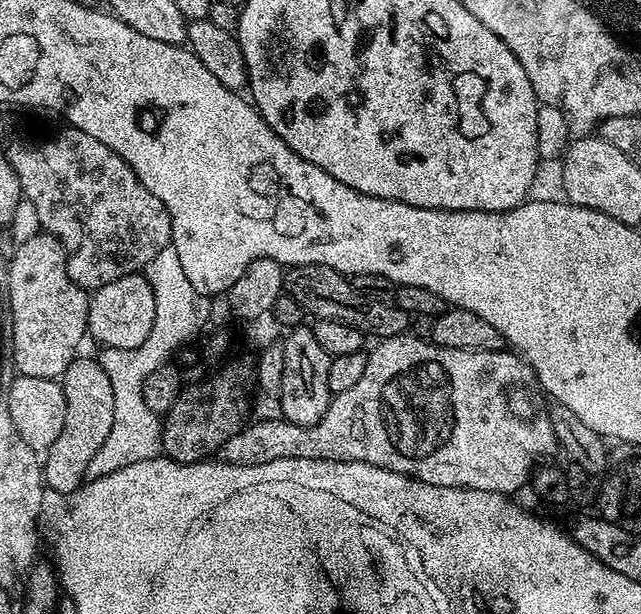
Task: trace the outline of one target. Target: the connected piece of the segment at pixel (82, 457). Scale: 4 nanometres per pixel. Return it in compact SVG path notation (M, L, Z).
M85 354L77 355L75 360L70 362L70 366L64 371L62 385L66 398L66 418L62 427L62 432L54 443L47 448L46 455L42 460L43 481L49 489L52 488L56 494L67 494L76 491L81 484L85 483L87 467L102 444L109 437L110 428L114 426L114 390L110 386L110 377L106 375L106 370L102 370L99 359L92 360Z

